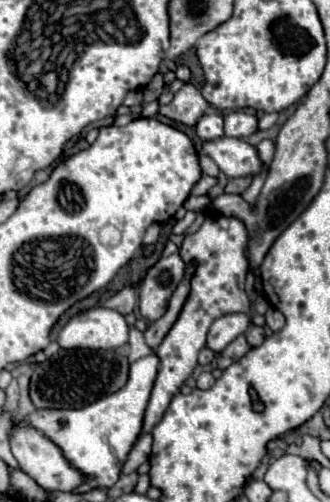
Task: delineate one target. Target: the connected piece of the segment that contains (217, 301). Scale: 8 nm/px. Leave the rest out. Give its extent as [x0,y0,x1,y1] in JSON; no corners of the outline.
[142,212,250,434]

